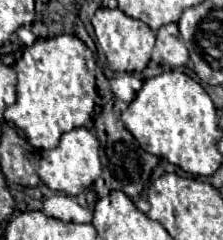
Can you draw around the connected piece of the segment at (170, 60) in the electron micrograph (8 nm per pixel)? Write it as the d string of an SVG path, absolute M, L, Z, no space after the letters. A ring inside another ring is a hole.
M165 24L157 30L157 44L153 48L153 62L161 64L163 68L177 68L185 66L189 60L187 48L183 46L181 34L177 24Z

